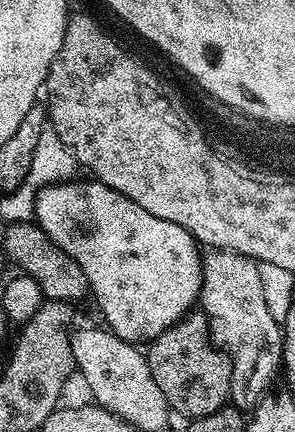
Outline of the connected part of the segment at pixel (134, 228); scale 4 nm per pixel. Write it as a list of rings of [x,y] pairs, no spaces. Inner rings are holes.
[[[90,181],[91,183],[75,182],[55,183],[50,187],[41,189],[41,193],[35,199],[34,222],[49,237],[49,241],[53,241],[65,254],[73,257],[77,261],[77,265],[81,265],[81,273],[85,273],[90,294],[93,299],[95,295],[95,303],[99,306],[100,313],[103,314],[104,321],[102,320],[102,322],[105,324],[106,330],[113,332],[117,337],[121,337],[126,343],[150,344],[151,340],[156,339],[161,333],[165,333],[165,329],[169,329],[179,322],[188,311],[196,306],[199,297],[199,284],[203,281],[200,248],[197,246],[195,238],[184,227],[173,225],[173,221],[161,221],[161,217],[153,217],[153,213],[145,213],[145,209],[141,209],[141,205],[129,201],[129,197],[117,193],[112,187],[107,187],[98,181]]]

